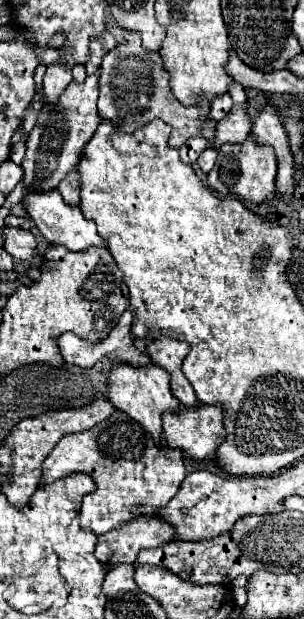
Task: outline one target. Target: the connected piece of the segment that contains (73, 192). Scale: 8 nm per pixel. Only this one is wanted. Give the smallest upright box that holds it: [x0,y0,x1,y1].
[58,171,80,207]

